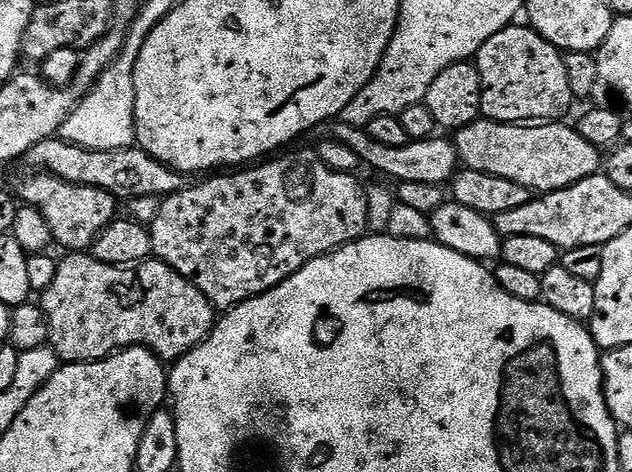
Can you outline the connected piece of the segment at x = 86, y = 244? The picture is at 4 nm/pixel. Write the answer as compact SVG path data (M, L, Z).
M32 173L20 183L18 199L25 207L33 207L50 225L55 246L65 247L68 253L84 253L92 248L94 241L117 218L118 200L106 189L98 189L81 183L71 183L56 175Z

